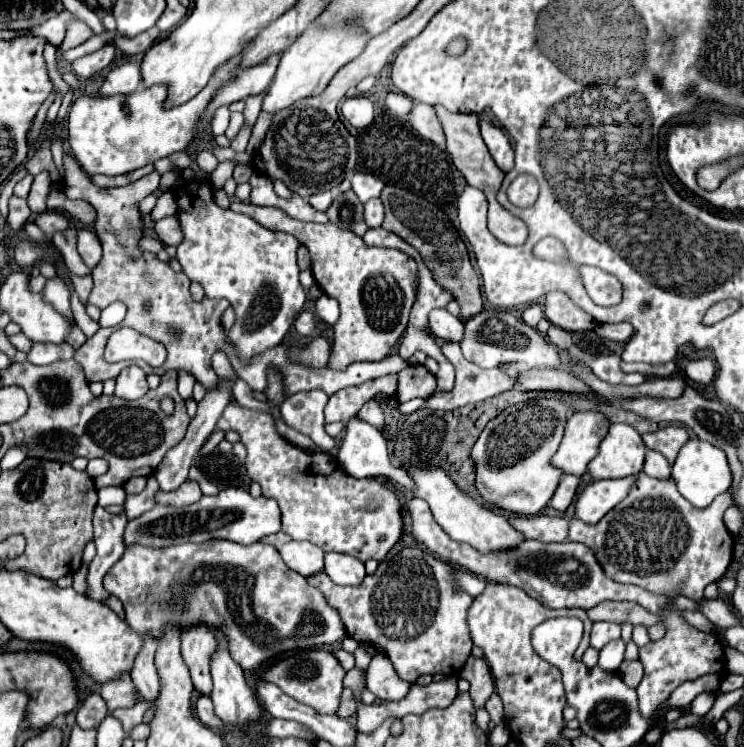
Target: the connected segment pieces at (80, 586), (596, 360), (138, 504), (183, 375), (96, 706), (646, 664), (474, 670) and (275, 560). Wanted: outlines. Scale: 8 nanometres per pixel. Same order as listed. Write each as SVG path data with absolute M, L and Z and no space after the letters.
M82 563L82 567L72 575L74 577L74 583L72 583L72 587L80 593L80 595L88 595L88 583L86 583L86 575L88 575L88 563Z
M570 347L568 349L568 355L574 359L574 361L584 361L586 365L590 365L590 369L594 371L594 375L606 383L612 383L612 385L640 385L646 381L646 375L642 373L624 373L620 369L620 357L618 355L594 355L594 353L588 353L588 351L582 351L580 347Z
M150 475L150 477L148 477L148 485L146 485L146 489L144 489L142 493L138 493L138 495L128 495L128 499L126 499L126 503L124 503L124 509L126 509L128 519L134 519L134 517L138 517L138 515L144 513L144 511L154 509L154 507L156 507L156 493L158 493L158 491L160 491L158 481Z
M178 371L178 393L184 401L192 399L192 387L194 387L194 377L186 371Z
M92 693L80 703L76 721L82 729L96 729L106 715L108 715L108 709L106 709L104 699L98 693Z
M678 611L666 615L662 623L668 627L666 635L658 641L650 641L648 645L639 649L638 659L643 665L644 674L636 691L638 691L638 701L640 701L640 713L644 717L658 711L660 705L668 701L668 695L684 681L696 679L700 675L706 675L710 671L718 671L724 667L724 649L716 635L712 633L696 635L694 627L690 627Z
M470 655L470 659L466 661L466 665L460 671L460 677L470 681L470 697L474 703L474 709L482 709L486 705L486 701L490 699L490 695L494 693L494 677L486 665L486 661L482 659L474 659Z
M232 541L184 543L164 549L132 545L106 573L104 589L122 601L126 621L136 633L160 637L160 625L164 621L176 621L182 627L190 623L216 627L228 637L230 657L250 673L260 673L274 659L272 649L308 649L316 647L316 641L330 641L332 631L344 631L336 609L302 575L288 569L272 545L238 545Z

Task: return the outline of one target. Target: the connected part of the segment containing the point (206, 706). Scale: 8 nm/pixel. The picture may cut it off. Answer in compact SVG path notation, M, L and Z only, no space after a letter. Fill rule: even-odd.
M200 695L198 701L196 701L196 713L198 713L198 719L208 725L208 727L214 727L214 729L224 729L226 725L214 717L214 707L212 707L212 699L208 695Z

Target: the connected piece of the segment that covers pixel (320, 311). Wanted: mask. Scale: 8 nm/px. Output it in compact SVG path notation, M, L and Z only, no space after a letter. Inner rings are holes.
M322 293L314 303L314 313L324 319L328 325L334 325L338 321L338 301Z

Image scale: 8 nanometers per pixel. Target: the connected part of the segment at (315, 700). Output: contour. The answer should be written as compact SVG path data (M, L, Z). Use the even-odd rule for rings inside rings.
M308 649L294 653L276 665L272 665L262 677L268 677L268 681L280 685L284 693L288 693L292 699L310 705L318 713L338 713L340 707L340 697L342 697L342 679L344 679L344 669L336 661L336 657L324 649Z

